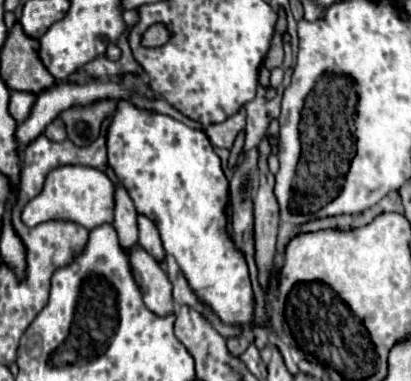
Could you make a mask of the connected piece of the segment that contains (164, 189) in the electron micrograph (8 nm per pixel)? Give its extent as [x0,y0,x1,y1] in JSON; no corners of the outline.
[106,100,254,328]

